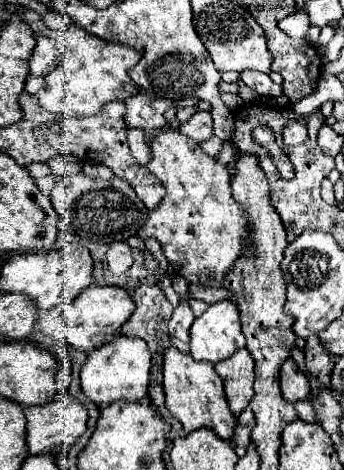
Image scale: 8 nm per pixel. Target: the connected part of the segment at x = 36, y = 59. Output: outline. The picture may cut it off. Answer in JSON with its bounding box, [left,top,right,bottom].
[28,36,58,76]

